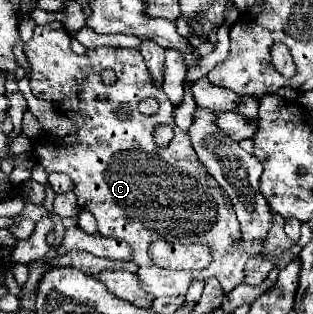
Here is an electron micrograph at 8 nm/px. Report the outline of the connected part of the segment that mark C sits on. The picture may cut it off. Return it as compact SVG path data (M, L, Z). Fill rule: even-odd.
M50 22L44 26L34 28L34 36L30 42L24 44L24 54L30 64L30 88L32 94L40 100L48 100L52 104L58 104L56 110L70 118L74 126L78 128L76 134L70 136L52 136L44 134L38 138L32 138L32 158L44 170L50 172L62 172L68 174L74 180L74 193L78 198L78 206L82 210L88 210L94 214L98 222L98 232L102 236L126 240L132 246L132 262L140 266L138 278L140 288L152 296L184 296L190 288L192 280L208 280L216 278L224 292L234 290L238 284L244 282L244 268L250 258L256 258L264 250L264 242L250 242L246 244L240 234L240 224L234 214L234 206L230 204L230 198L226 192L222 192L222 186L202 168L202 162L198 160L188 132L180 130L174 124L172 110L174 106L160 88L152 86L152 78L146 72L146 64L142 60L142 54L132 48L90 48L86 54L74 54L70 48L70 34L66 32L62 22ZM102 68L112 68L116 72L114 86L104 86L100 80ZM144 98L156 98L160 108L152 116L144 116L138 112L138 102ZM128 106L128 114L120 114L118 108ZM160 124L168 124L174 130L174 138L168 142L166 148L160 148L154 140L154 130ZM156 240L172 240L172 242L184 242L184 244L204 244L212 250L212 266L200 272L172 272L162 270L150 262L148 246Z

